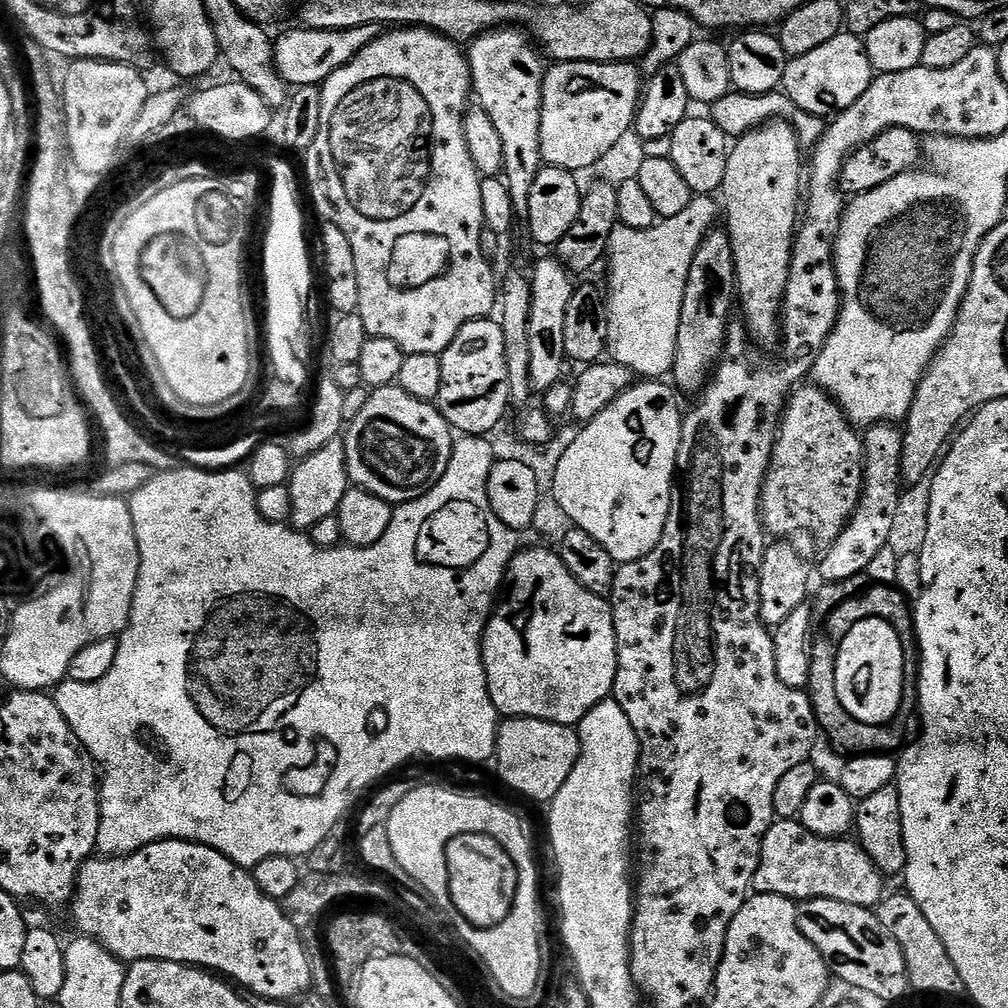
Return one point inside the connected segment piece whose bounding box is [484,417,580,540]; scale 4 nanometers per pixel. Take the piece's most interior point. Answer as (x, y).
(551, 520)

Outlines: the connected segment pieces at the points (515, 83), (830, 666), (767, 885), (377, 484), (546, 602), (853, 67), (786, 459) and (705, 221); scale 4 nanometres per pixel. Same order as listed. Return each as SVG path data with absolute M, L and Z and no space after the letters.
M493 30L476 37L467 49L468 65L472 67L472 92L479 107L490 114L504 143L504 170L510 198L517 217L528 215L528 195L534 178L544 164L540 145L542 118L542 86L546 71L541 49L520 30Z
M831 638L817 639L811 645L808 657L810 658L810 678L806 689L808 700L814 710L817 729L837 748L840 752L848 752L852 756L865 756L871 752L886 752L896 754L909 743L910 738L915 737L918 732L918 716L914 711L914 700L911 695L905 694L900 703L898 714L887 724L879 725L872 736L872 744L868 744L869 725L858 722L842 706L838 698L838 686L836 685L836 650L837 641Z
M777 819L769 826L760 847L758 870L752 879L752 887L759 894L778 894L797 902L826 898L869 910L884 899L884 884L885 876L855 839L819 836L806 830L799 819Z
M398 386L373 388L368 393L366 407L358 418L350 421L343 437L346 446L346 462L348 463L349 481L357 488L365 488L370 494L399 506L422 498L436 485L438 478L446 474L446 466L450 466L454 429L446 422L435 403L419 400Z
M521 547L510 562L508 573L504 575L502 599L492 609L492 616L488 619L488 625L484 631L484 669L488 678L490 698L501 717L545 720L569 726L579 725L580 720L586 718L586 714L590 714L590 710L594 710L594 706L598 706L612 696L612 687L616 681L618 654L616 653L616 631L614 630L611 603L605 597L596 596L590 590L586 590L576 581L574 574L570 574L570 570L566 570L559 551L552 549L551 552L548 548Z
M845 30L839 36L830 38L830 42L825 42L823 46L810 50L810 54L791 57L786 66L782 88L786 95L796 103L799 111L809 112L821 118L831 118L837 112L844 112L850 106L854 106L854 102L858 102L858 98L862 98L862 94L866 94L873 79L874 69L868 52L864 48L863 39L853 36L851 32Z
M804 387L795 389L780 428L778 424L778 443L761 492L761 519L767 533L776 538L810 532L831 542L840 536L860 501L862 436L823 388Z
M693 195L690 206L674 218L663 218L646 230L634 230L620 224L610 242L606 253L608 264L608 351L607 355L615 363L624 364L633 374L640 378L664 378L674 366L676 347L678 346L678 318L682 314L682 298L686 294L686 278L690 274L690 262L702 242L702 238L712 231L717 223L718 204L711 195Z

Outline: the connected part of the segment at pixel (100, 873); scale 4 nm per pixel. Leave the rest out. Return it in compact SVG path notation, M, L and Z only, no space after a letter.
M158 840L155 844L148 844L145 848L138 849L131 856L93 855L84 861L84 864L80 867L80 873L76 876L76 890L72 893L71 908L72 920L76 923L77 928L75 931L79 935L97 940L107 952L114 954L117 960L121 962L169 960L179 964L199 966L205 970L211 970L221 977L231 978L241 989L249 988L254 995L261 996L264 1000L294 999L293 1001L295 1001L311 989L308 987L312 984L312 964L308 961L308 952L304 949L303 942L300 941L301 929L295 928L283 907L277 901L271 900L256 885L256 880L252 877L249 869L239 868L230 858L226 858L218 850L207 848L205 844L193 844L191 840Z

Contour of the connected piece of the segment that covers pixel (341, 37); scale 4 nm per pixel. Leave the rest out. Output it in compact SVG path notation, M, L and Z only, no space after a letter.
M370 23L367 26L350 27L344 31L314 31L303 26L284 33L275 39L275 66L280 77L291 87L320 85L335 70L352 61L366 46L383 36L386 26Z

